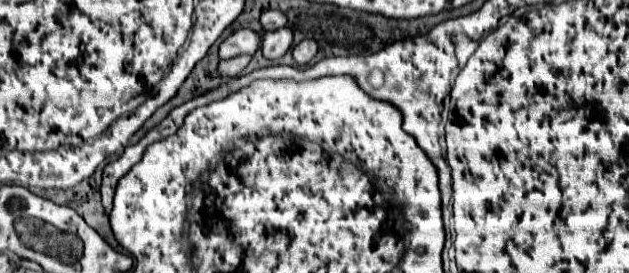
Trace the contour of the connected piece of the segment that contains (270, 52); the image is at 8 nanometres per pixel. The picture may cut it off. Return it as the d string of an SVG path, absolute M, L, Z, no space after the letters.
M281 27L275 31L267 31L263 35L261 51L267 59L279 59L285 55L285 51L291 47L291 43L293 43L293 29Z

